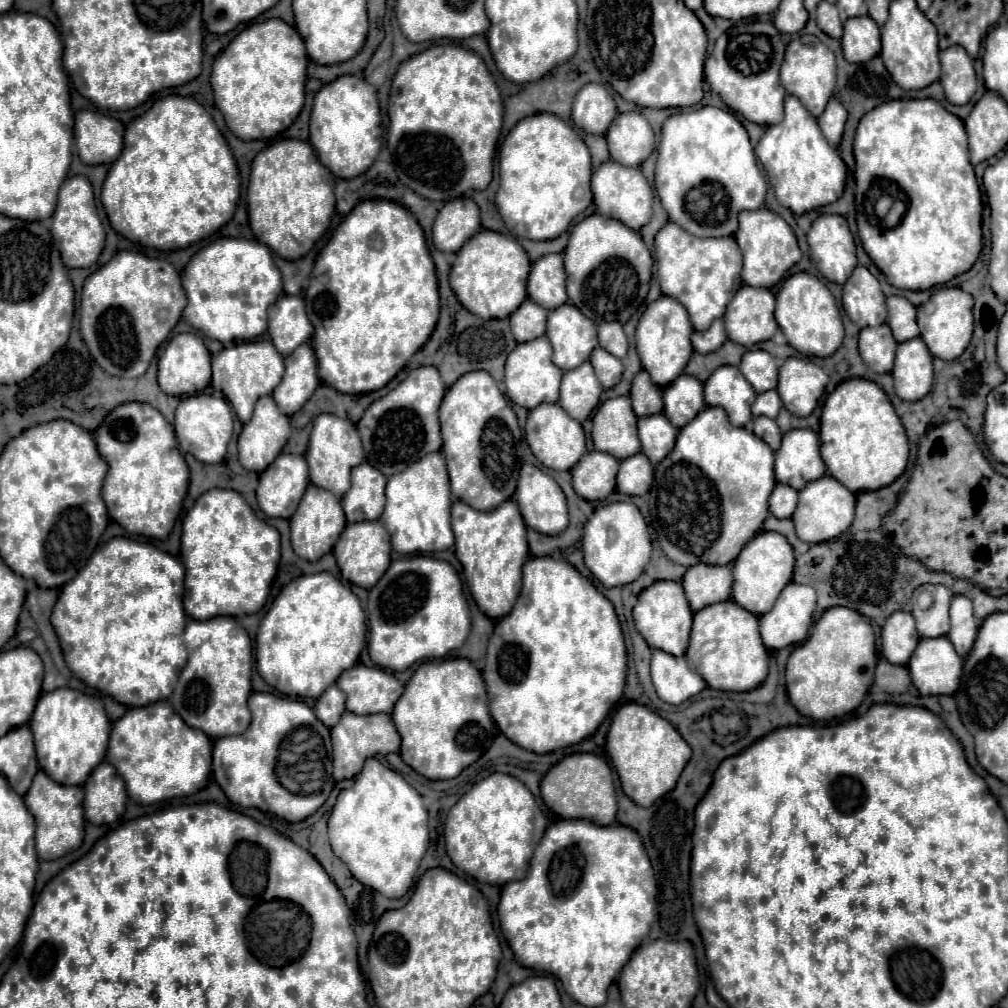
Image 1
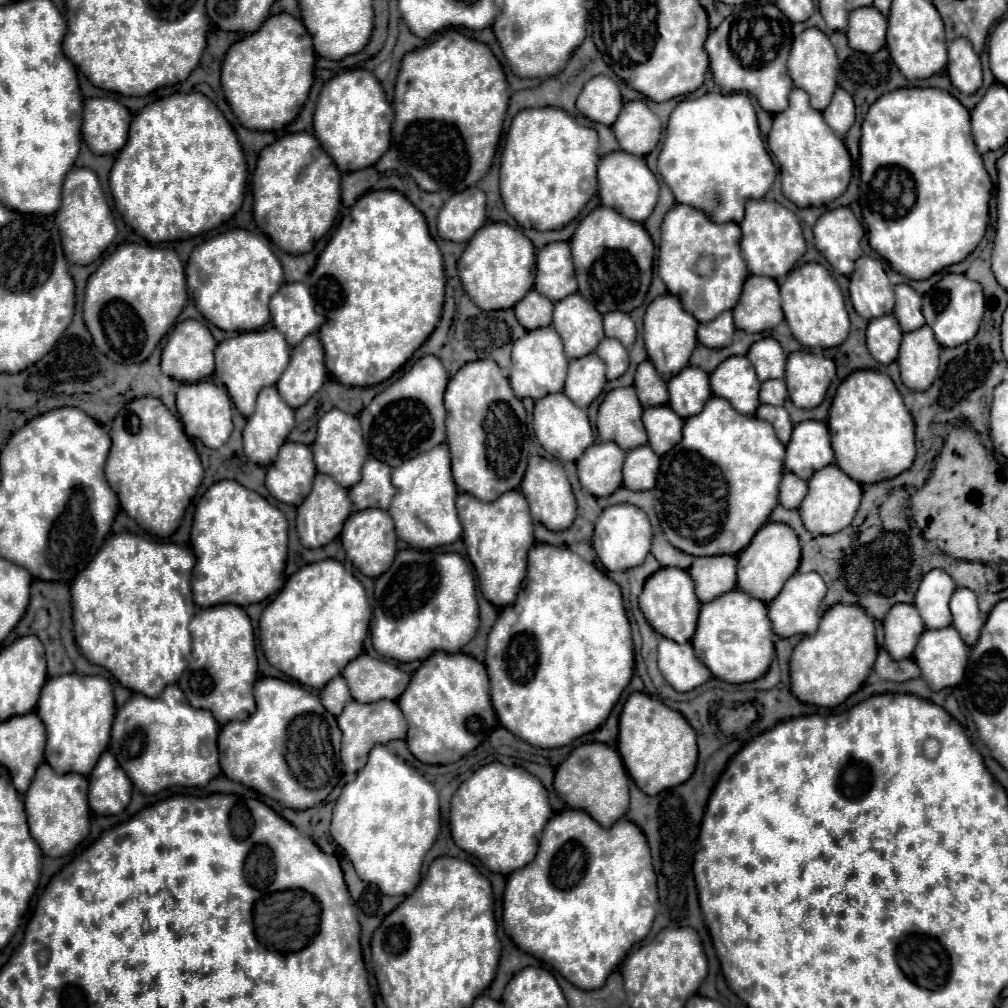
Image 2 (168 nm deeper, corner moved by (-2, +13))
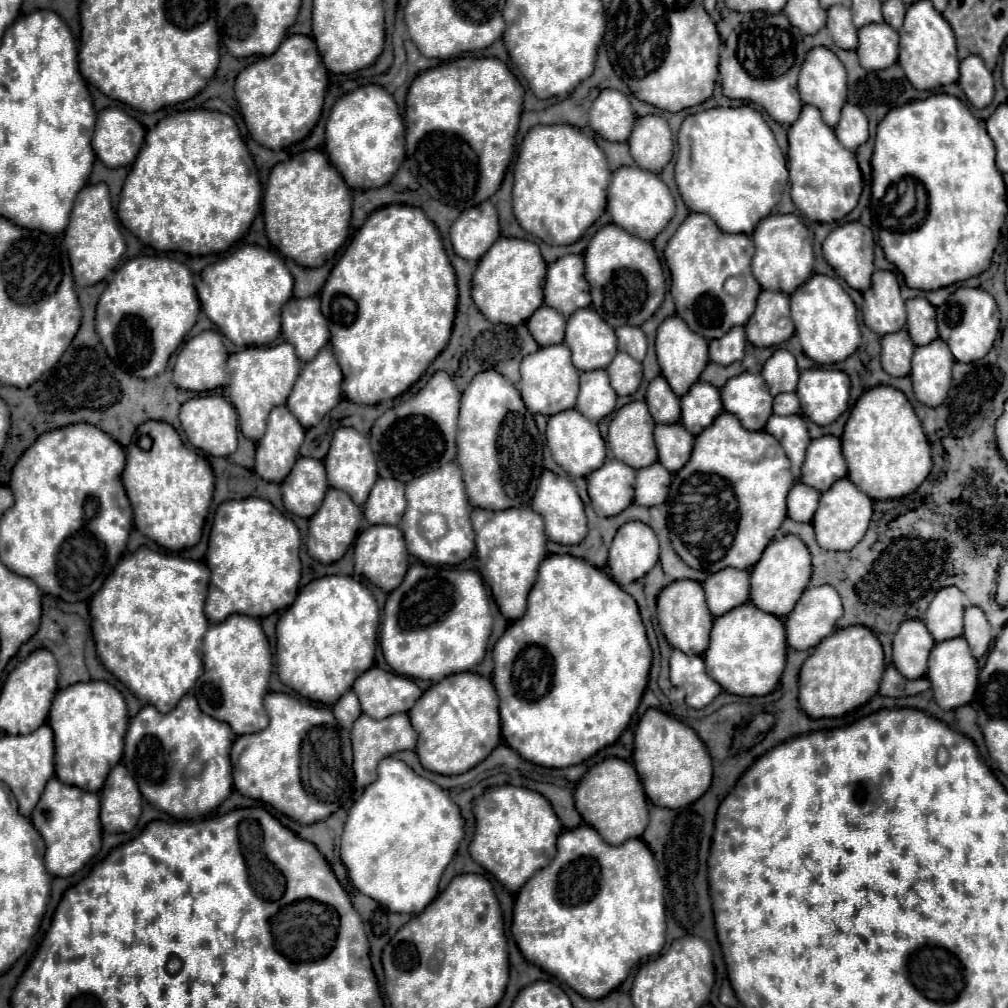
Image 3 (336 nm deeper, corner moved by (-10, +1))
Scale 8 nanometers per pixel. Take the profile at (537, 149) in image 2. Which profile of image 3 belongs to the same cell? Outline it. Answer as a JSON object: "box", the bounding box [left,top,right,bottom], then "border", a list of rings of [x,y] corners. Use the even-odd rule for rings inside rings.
{"box":[513,124,611,246],"border":[[[571,124],[535,126],[523,138],[513,170],[513,214],[527,234],[551,246],[573,244],[603,214],[611,170],[593,138]]]}

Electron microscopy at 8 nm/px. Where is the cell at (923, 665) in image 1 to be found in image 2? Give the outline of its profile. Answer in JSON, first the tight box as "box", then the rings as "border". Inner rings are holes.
{"box":[913,626,969,690],"border":[[[953,626],[941,630],[925,630],[913,652],[913,660],[923,672],[923,680],[931,690],[955,688],[965,676],[969,648],[963,644]]]}

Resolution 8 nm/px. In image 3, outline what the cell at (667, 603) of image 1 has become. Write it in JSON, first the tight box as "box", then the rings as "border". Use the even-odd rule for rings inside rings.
{"box":[657,580,713,656],"border":[[[677,580],[677,582],[669,584],[667,588],[663,588],[657,598],[657,620],[659,620],[659,628],[663,630],[667,642],[673,648],[687,652],[687,656],[703,654],[707,650],[713,616],[705,604],[705,592],[699,582]]]}

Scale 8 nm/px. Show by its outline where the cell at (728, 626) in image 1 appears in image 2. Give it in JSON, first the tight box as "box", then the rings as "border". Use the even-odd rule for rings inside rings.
{"box":[693,590,773,684],"border":[[[743,590],[727,592],[701,606],[697,632],[693,636],[695,656],[711,670],[715,678],[729,684],[743,684],[761,678],[773,658],[773,628],[767,616],[767,604],[747,596]]]}

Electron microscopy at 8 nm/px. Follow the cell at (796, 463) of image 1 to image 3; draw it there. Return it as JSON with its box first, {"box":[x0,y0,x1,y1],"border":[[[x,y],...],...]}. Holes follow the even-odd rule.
{"box":[801,436,847,492],"border":[[[821,436],[811,440],[803,462],[801,482],[825,492],[833,482],[847,476],[847,464],[841,456],[841,442],[835,436]]]}

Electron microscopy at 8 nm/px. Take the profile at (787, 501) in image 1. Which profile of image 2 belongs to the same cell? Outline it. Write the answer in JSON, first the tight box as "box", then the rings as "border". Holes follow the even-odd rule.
{"box":[779,472,807,508],"border":[[[785,472],[779,488],[779,504],[785,508],[799,508],[807,494],[807,482],[795,476],[793,472]]]}

